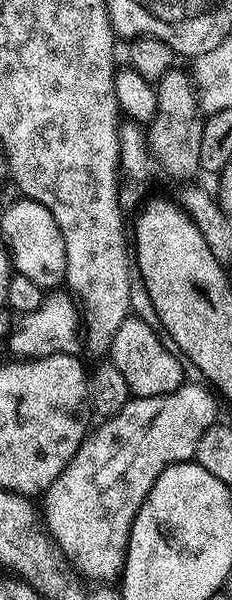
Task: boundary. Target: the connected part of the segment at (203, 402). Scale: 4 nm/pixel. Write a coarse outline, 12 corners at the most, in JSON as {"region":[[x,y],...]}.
{"region":[[210,387],[135,396],[42,493],[54,547],[120,579],[131,527],[216,423]]}

